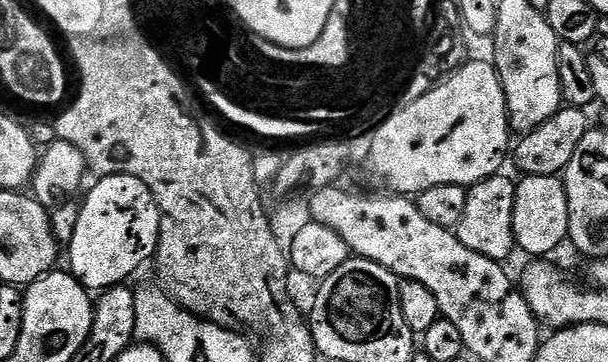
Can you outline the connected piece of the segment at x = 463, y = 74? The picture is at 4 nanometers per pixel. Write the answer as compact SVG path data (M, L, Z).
M489 60L469 61L455 69L441 83L415 96L411 105L403 104L395 108L390 118L379 129L374 130L374 142L366 157L366 169L380 184L390 188L387 190L398 195L417 195L428 187L440 187L440 183L456 183L469 187L483 181L485 177L495 176L501 170L498 168L505 157L507 160L508 150L512 145L504 87Z

